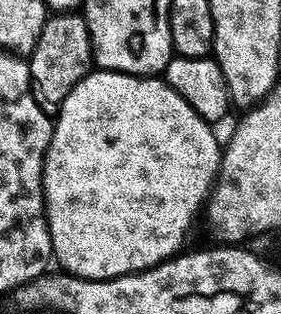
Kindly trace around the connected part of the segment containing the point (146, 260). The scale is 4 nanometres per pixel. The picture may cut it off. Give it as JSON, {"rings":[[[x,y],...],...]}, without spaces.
{"rings":[[[91,69],[90,73],[68,92],[68,96],[56,111],[53,119],[54,131],[48,144],[48,152],[42,165],[42,198],[46,201],[46,223],[54,249],[52,258],[59,262],[67,274],[88,280],[108,280],[125,274],[139,274],[141,270],[151,270],[162,262],[175,257],[183,249],[182,241],[200,211],[205,207],[214,179],[218,176],[218,166],[222,162],[220,138],[214,135],[215,127],[203,120],[184,99],[172,89],[161,77],[143,76],[141,74],[121,74],[115,70]]]}

